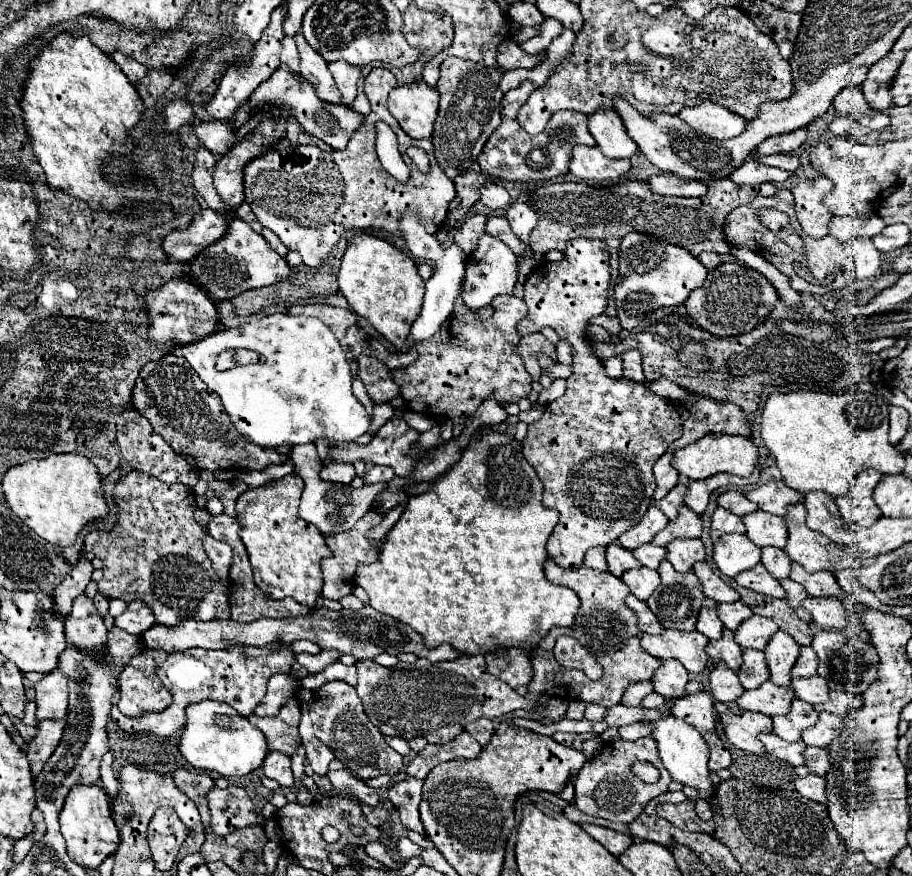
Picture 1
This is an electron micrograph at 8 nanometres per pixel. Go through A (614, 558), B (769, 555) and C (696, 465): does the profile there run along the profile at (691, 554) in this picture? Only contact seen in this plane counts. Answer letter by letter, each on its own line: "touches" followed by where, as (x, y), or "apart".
A: apart
B: apart
C: apart

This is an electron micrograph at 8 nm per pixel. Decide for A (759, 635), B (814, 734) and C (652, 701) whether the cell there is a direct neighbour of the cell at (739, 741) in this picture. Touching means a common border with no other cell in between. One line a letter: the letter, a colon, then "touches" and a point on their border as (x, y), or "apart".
A: apart
B: apart
C: apart

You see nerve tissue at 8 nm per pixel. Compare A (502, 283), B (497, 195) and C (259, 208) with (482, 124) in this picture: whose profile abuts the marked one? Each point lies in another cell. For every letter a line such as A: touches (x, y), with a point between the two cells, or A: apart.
A: apart
B: apart
C: touches (437, 162)

